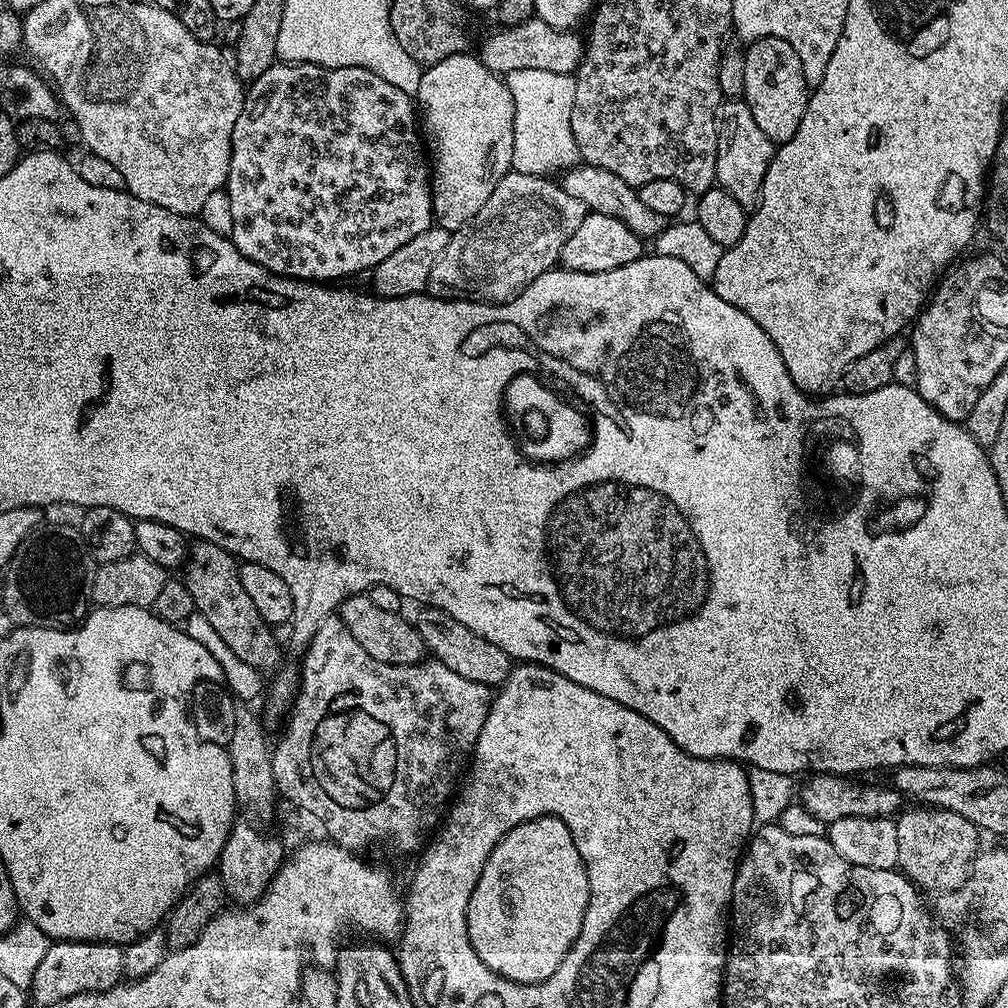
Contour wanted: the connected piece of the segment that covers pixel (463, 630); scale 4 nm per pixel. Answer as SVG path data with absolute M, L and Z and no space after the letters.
M425 607L420 612L418 618L415 617L414 623L425 649L429 651L433 659L442 662L456 674L471 681L482 682L489 688L504 683L512 669L511 657L508 657L504 650L499 649L492 642L487 642L481 635L474 634L472 630L463 626L462 622L451 618L445 611Z

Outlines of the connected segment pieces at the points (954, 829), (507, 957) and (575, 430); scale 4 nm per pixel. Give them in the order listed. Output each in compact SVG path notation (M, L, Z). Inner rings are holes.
M918 806L901 811L896 821L899 869L923 891L943 894L958 889L968 880L972 863L980 850L980 830L953 811Z
M556 816L520 823L499 840L479 875L467 906L467 933L475 953L499 976L520 984L536 984L554 974L581 932L589 902L589 878L566 824Z
M533 373L516 375L504 392L505 413L513 429L534 432L518 440L521 451L529 460L537 463L564 463L587 449L592 437L590 424L575 405L542 383Z

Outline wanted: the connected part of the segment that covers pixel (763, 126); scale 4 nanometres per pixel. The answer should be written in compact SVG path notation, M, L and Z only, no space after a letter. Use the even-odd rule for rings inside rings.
M762 38L753 40L743 49L746 62L746 86L742 99L750 106L750 114L754 114L754 122L766 138L779 146L785 144L790 138L794 138L794 130L804 117L804 111L808 105L810 89L802 62L798 54L794 54L794 46L782 38Z

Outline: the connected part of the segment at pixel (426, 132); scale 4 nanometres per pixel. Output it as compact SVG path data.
M462 51L450 58L442 58L442 62L427 65L420 73L418 90L414 97L415 103L418 105L418 116L422 121L422 136L426 141L427 151L430 153L431 163L434 165L434 175L430 180L430 187L432 189L432 215L439 227L449 230L471 225L472 219L482 210L482 206L486 206L486 201L490 198L490 194L494 194L498 182L510 171L512 166L512 151L514 150L514 98L510 98L510 90L507 83L497 73L491 72L480 61L479 55L468 55L467 51Z

